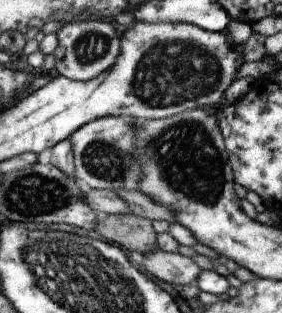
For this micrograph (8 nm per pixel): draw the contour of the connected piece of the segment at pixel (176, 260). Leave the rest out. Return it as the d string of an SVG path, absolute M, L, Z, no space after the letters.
M155 248L145 255L134 256L129 253L129 257L135 265L140 265L143 269L147 269L147 273L171 285L195 284L196 277L201 271L190 257L179 254L179 252L163 251L161 248Z

